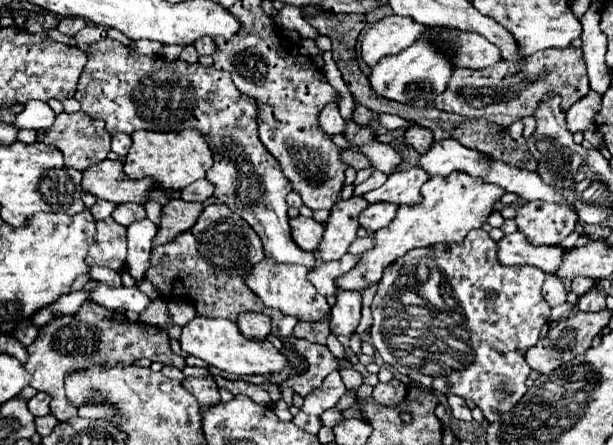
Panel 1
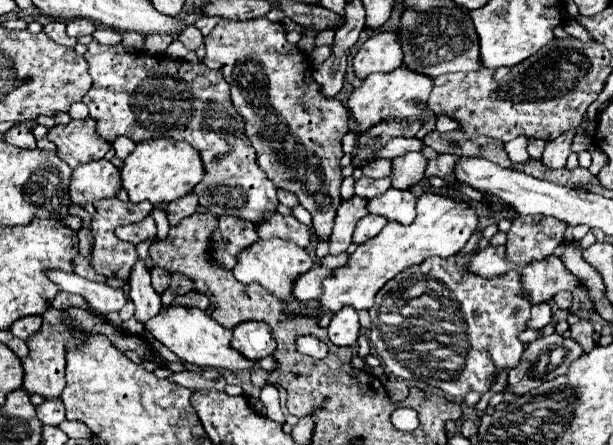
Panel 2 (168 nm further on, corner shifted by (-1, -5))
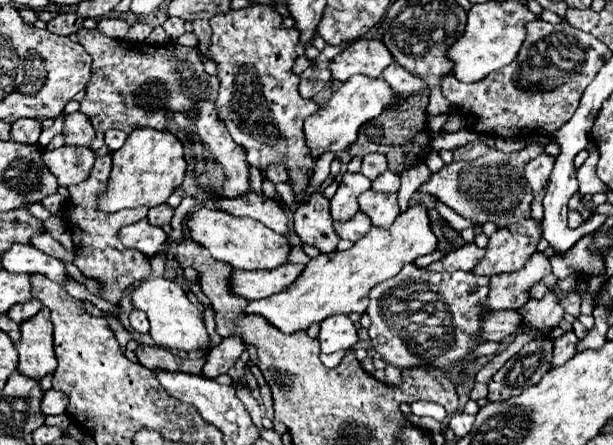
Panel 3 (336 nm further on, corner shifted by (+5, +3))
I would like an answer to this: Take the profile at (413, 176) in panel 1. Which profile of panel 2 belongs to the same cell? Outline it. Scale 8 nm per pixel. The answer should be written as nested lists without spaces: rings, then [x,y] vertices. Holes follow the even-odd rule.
[[[389,188],[383,196],[371,198],[367,202],[367,210],[371,214],[385,216],[385,220],[391,222],[411,224],[411,220],[415,220],[415,202],[417,202],[415,192]]]

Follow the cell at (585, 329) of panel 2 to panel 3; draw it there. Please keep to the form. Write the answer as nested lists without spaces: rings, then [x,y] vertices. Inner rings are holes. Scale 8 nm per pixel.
[[[565,332],[563,336],[555,338],[555,352],[553,352],[553,360],[551,360],[551,366],[561,366],[565,364],[569,358],[573,358],[577,354],[577,342],[579,338],[575,336],[575,332]]]

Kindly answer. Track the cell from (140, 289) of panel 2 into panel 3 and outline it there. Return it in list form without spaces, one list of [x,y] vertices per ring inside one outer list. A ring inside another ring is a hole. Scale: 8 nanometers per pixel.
[[[133,308],[131,314],[129,314],[129,324],[131,324],[133,330],[137,330],[137,332],[141,332],[141,334],[149,332],[149,320],[147,320],[147,316],[145,316],[143,310]]]

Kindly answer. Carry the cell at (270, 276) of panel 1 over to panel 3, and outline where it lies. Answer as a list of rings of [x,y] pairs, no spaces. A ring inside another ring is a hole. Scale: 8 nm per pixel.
[[[199,208],[189,216],[189,236],[203,244],[215,260],[221,260],[237,270],[263,270],[263,268],[275,268],[289,260],[289,242],[287,236],[273,232],[271,228],[265,228],[261,222],[251,218],[235,218],[227,212],[217,212],[209,208]]]

